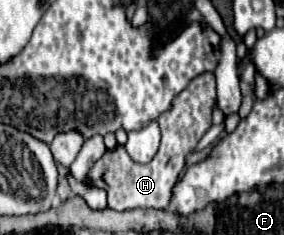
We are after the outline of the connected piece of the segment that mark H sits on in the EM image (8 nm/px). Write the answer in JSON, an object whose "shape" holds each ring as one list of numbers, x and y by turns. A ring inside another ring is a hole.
{"shape":[[203,73,195,79,189,81,189,85,173,99,171,109,161,113,159,123,161,123,161,149,153,157,149,165,135,163,127,151,119,145,113,151,107,151,91,169,87,183,97,185,107,191,109,195,109,207,117,211,125,209,167,209,169,207,169,197,171,189,181,175,185,167,185,155,195,149,199,139,205,135,205,131,211,125,211,109,215,105,217,91,215,91,215,75,213,73]]}

